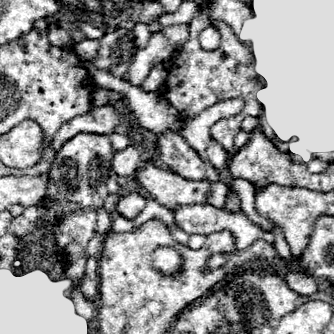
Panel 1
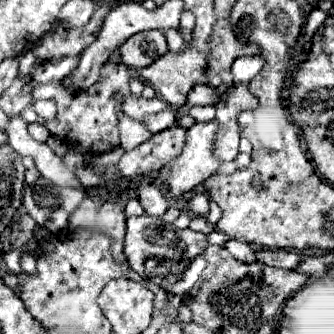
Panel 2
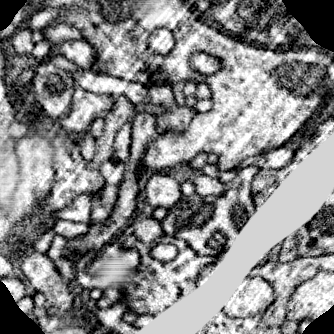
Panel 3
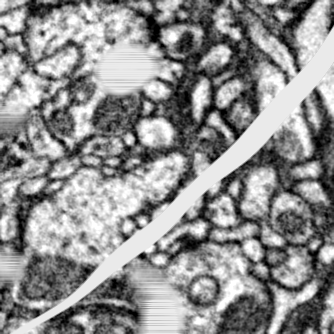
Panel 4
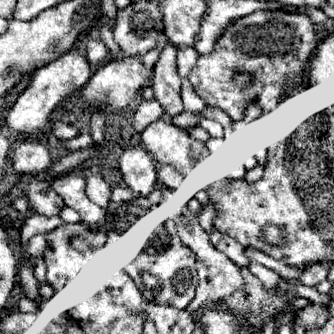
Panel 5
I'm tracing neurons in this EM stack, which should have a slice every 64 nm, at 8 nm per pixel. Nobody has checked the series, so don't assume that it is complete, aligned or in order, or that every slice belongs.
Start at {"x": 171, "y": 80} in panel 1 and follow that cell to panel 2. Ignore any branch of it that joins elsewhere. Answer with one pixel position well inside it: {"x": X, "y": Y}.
{"x": 91, "y": 119}

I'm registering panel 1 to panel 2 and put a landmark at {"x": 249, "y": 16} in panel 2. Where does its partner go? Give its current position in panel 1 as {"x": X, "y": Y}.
{"x": 328, "y": 228}

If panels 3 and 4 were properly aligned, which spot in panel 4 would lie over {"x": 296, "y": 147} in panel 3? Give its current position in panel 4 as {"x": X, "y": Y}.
{"x": 22, "y": 200}

